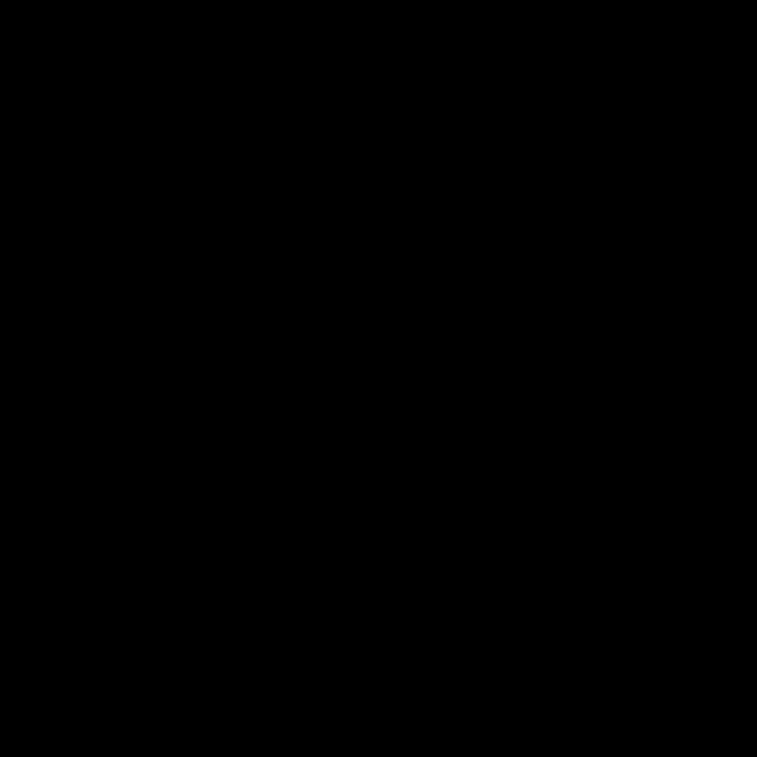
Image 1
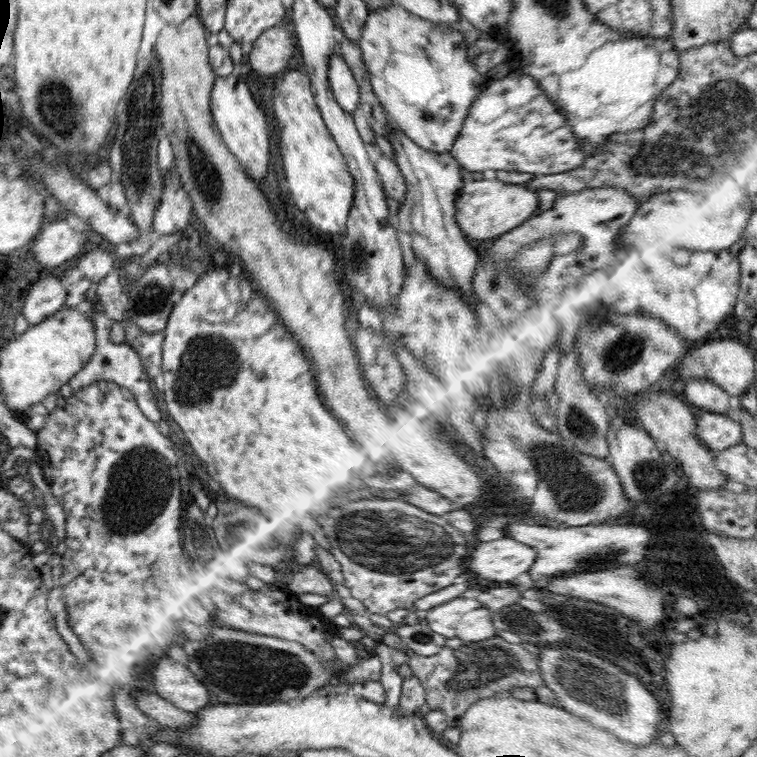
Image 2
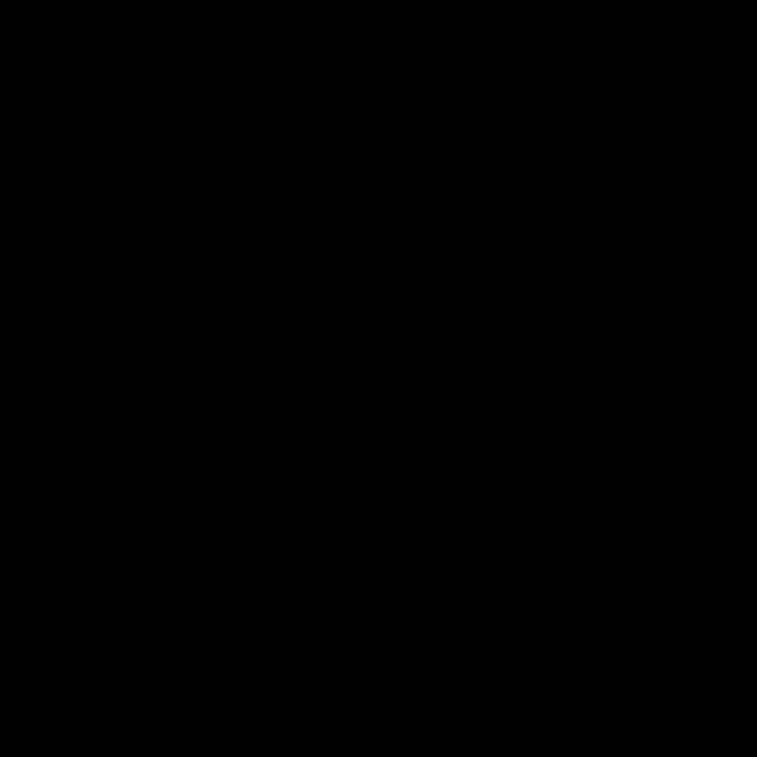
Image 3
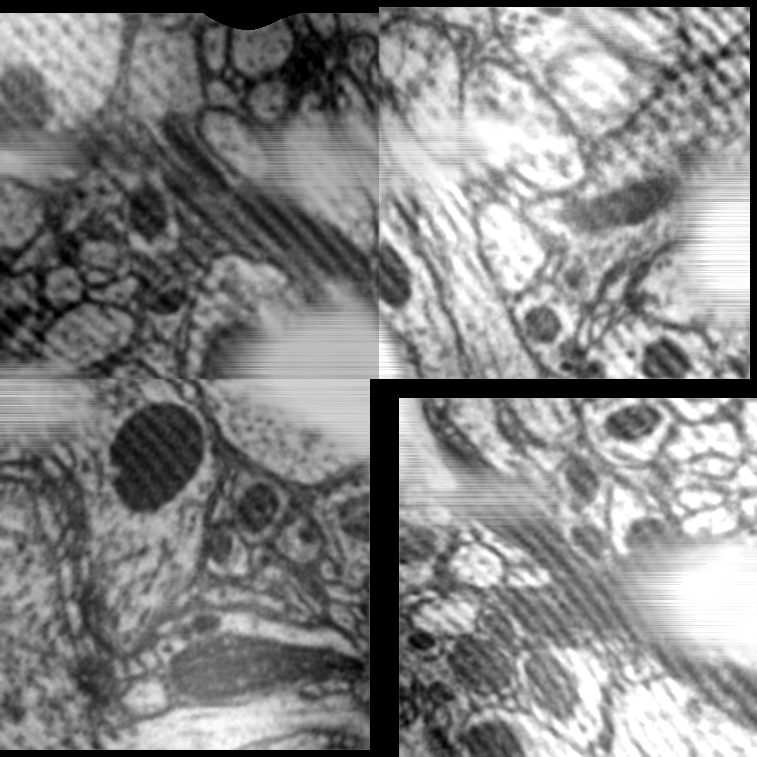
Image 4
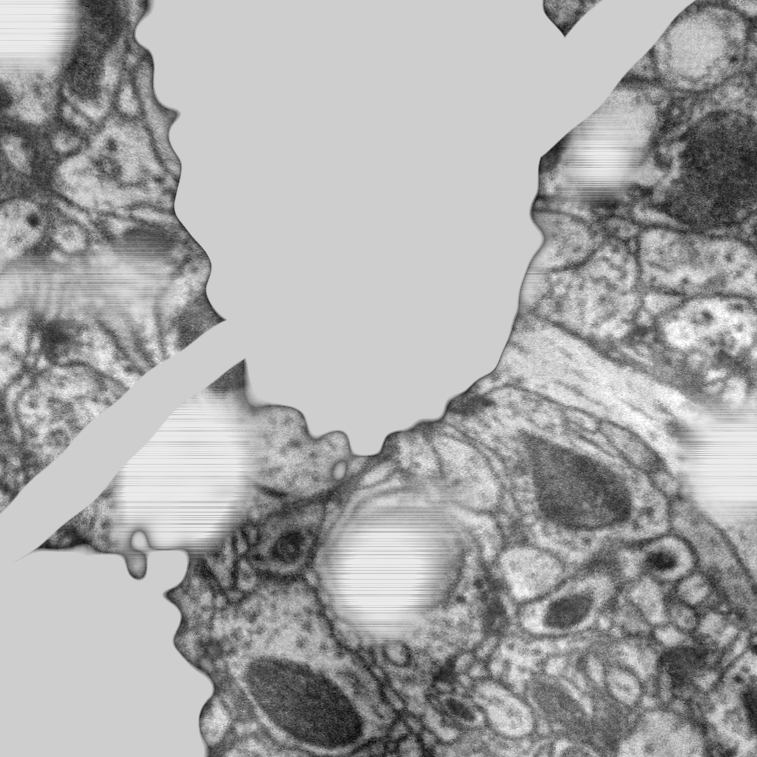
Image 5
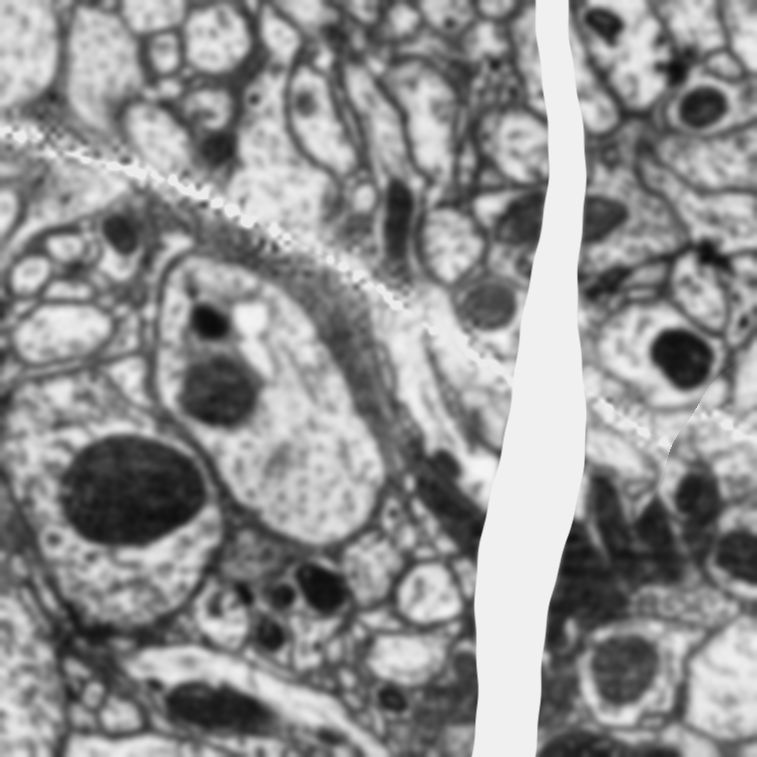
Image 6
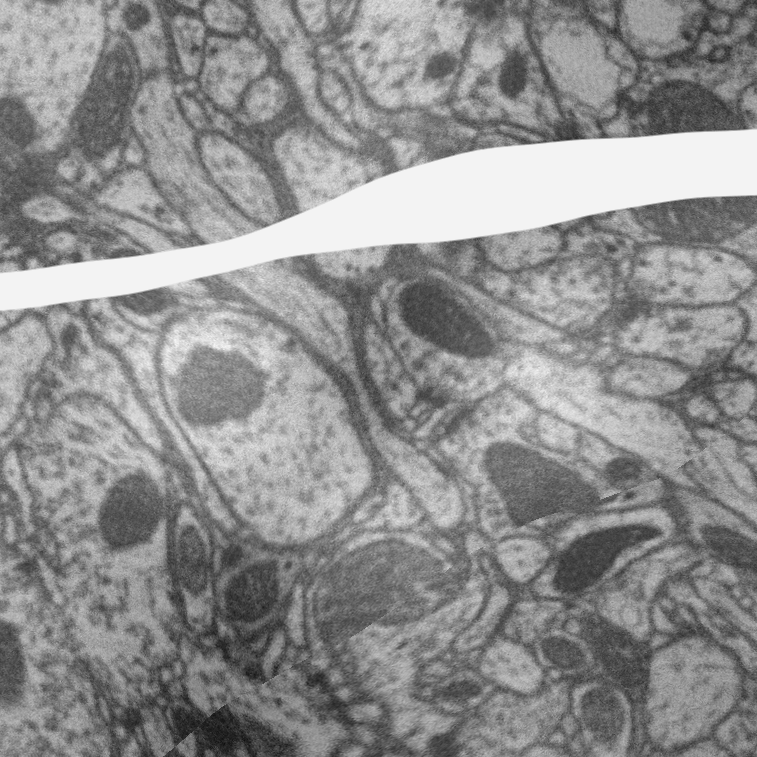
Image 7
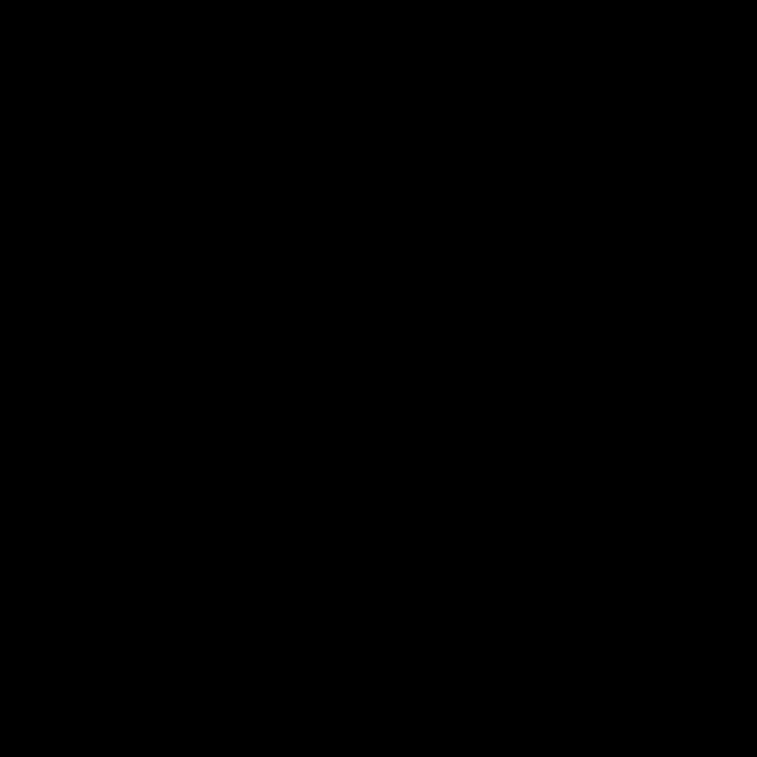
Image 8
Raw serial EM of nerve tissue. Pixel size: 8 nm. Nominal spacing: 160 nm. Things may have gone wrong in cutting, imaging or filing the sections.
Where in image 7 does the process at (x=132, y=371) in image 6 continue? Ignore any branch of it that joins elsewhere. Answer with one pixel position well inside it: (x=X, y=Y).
(x=83, y=365)

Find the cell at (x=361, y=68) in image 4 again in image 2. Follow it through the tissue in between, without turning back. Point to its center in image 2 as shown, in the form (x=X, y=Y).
(x=352, y=9)

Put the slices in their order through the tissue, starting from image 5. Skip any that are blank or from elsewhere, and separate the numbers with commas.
5, 7, 2, 4, 6

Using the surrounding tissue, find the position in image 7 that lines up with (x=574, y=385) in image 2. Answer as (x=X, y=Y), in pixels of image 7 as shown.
(x=554, y=412)

